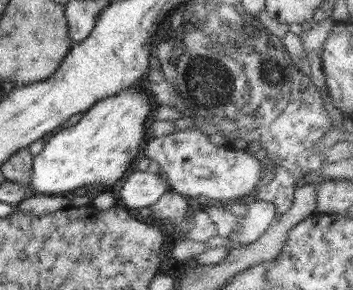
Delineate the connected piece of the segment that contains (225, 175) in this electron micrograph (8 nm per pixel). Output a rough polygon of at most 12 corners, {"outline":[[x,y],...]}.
{"outline":[[194,128],[148,138],[169,189],[247,201],[261,162]]}

